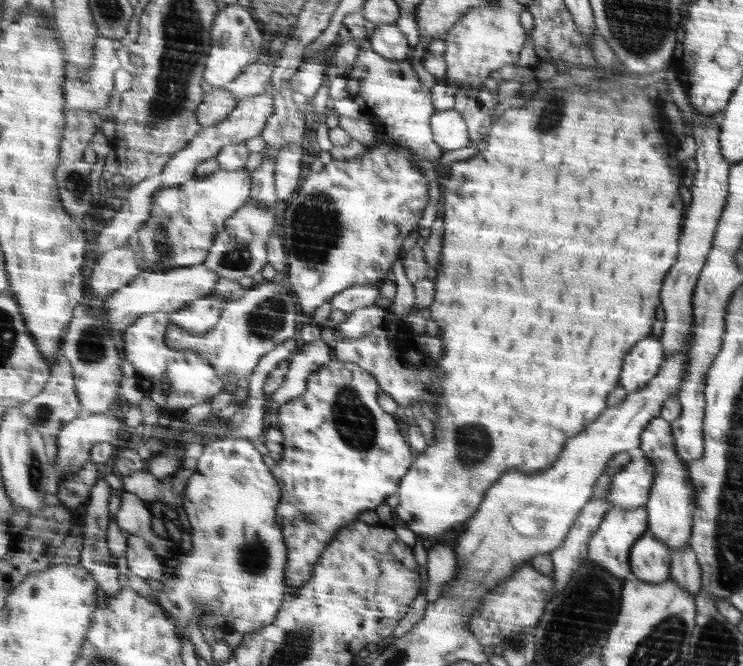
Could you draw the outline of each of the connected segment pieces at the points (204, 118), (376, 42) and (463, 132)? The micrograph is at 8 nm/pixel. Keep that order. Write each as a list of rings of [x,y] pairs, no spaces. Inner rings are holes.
[[[224,87],[214,88],[200,105],[198,118],[204,128],[218,125],[236,108],[237,100]]]
[[[396,25],[371,26],[368,42],[380,57],[392,61],[408,59],[409,44],[407,37]]]
[[[456,109],[435,111],[430,118],[434,142],[444,152],[464,149],[471,140],[463,115]]]

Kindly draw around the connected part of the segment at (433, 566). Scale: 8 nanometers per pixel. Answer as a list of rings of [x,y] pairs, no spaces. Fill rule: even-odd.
[[[454,544],[432,546],[426,556],[428,563],[423,572],[426,577],[425,596],[428,603],[440,598],[444,584],[452,581],[457,570],[457,557]]]

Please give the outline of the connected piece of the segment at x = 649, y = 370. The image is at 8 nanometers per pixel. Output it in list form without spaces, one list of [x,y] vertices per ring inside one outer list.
[[[653,334],[635,346],[636,350],[629,352],[624,360],[618,384],[628,395],[644,389],[662,368],[665,360],[664,346],[660,344],[660,338],[655,338]]]

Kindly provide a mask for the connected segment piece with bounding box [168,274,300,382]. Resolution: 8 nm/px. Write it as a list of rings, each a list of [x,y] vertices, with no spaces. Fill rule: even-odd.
[[[287,275],[264,281],[247,283],[239,300],[229,300],[223,307],[219,325],[206,336],[194,336],[186,329],[171,324],[168,329],[168,345],[186,350],[192,348],[206,355],[218,376],[236,382],[238,378],[249,379],[258,360],[274,349],[276,345],[295,337],[298,326],[299,303],[289,287]]]

